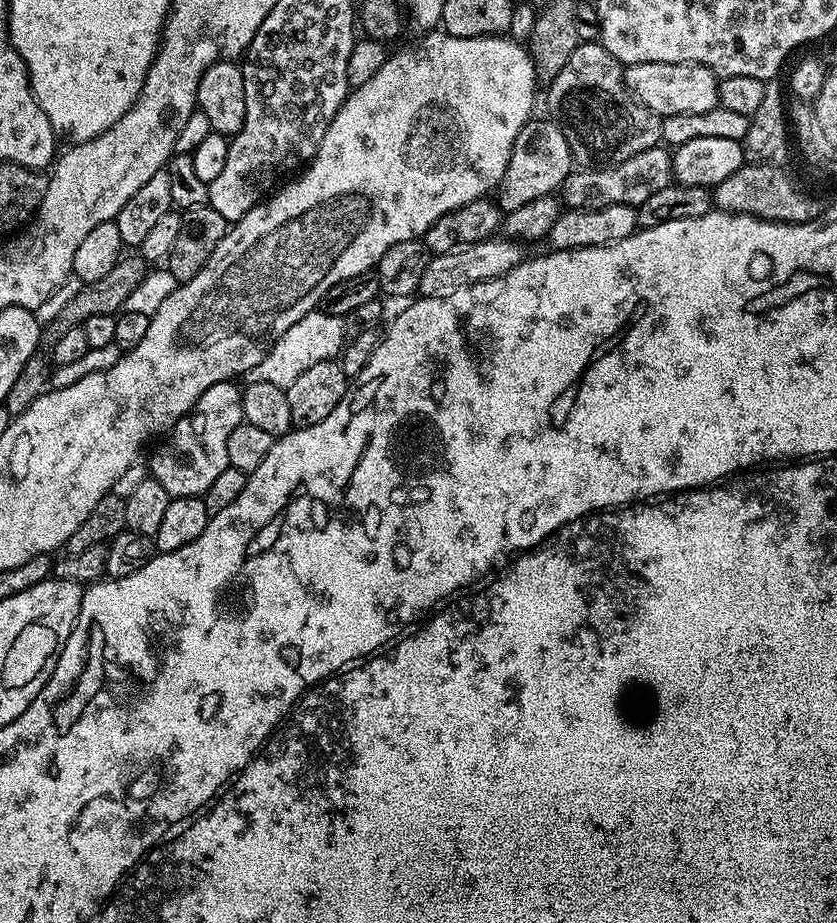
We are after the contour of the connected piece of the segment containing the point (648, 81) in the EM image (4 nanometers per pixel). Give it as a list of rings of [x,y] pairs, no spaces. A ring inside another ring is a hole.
[[[638,62],[624,69],[624,84],[639,104],[661,118],[670,114],[702,114],[718,107],[720,80],[701,64],[671,64],[670,62]]]

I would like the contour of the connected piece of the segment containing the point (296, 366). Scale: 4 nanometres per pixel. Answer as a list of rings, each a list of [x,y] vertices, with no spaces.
[[[323,310],[307,312],[302,319],[294,322],[290,330],[280,335],[279,340],[264,356],[264,360],[246,374],[247,379],[251,382],[274,382],[274,386],[287,390],[294,378],[298,378],[298,374],[305,370],[310,370],[310,366],[315,366],[318,362],[336,360],[345,343],[344,321],[341,317],[327,316]]]

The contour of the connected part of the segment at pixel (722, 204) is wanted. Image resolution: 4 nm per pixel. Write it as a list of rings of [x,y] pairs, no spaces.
[[[767,168],[734,170],[730,178],[718,182],[715,188],[711,189],[711,194],[713,205],[721,212],[756,216],[759,220],[769,220],[775,224],[805,224],[821,217],[813,199],[808,200],[808,197],[800,196],[779,172]]]

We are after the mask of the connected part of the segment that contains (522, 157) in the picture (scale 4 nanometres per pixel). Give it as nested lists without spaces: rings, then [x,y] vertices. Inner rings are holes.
[[[550,118],[536,119],[529,119],[522,126],[512,147],[506,174],[499,182],[498,203],[504,212],[518,210],[518,206],[526,206],[526,202],[534,202],[534,198],[553,195],[563,185],[564,179],[574,171],[570,146],[566,146],[562,130],[558,130],[558,126]]]

